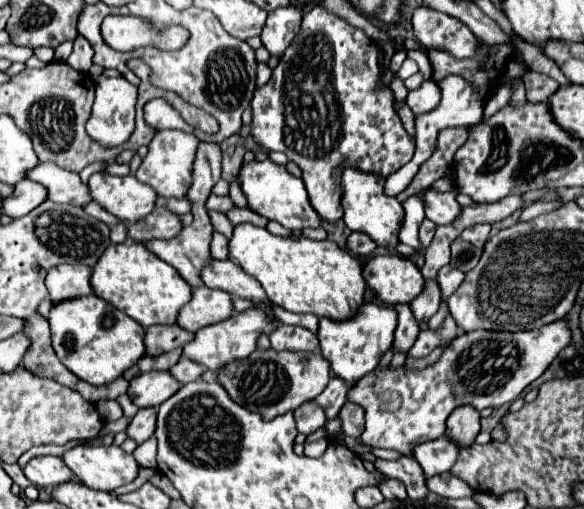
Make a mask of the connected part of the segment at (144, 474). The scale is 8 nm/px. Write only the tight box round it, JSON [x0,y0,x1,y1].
[114,467,155,493]

